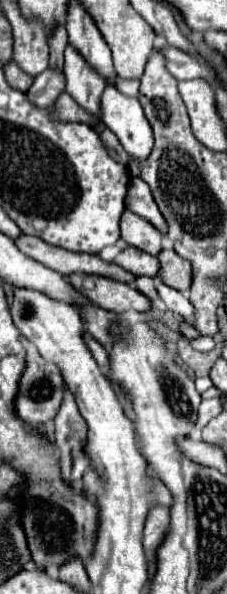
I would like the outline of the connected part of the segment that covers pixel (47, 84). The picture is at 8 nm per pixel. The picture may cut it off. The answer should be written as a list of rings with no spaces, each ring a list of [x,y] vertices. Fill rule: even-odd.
[[[47,69],[39,77],[35,77],[33,85],[27,89],[25,95],[29,97],[31,105],[45,109],[45,107],[53,105],[53,101],[61,95],[61,91],[65,91],[63,73],[55,73],[51,69]]]

